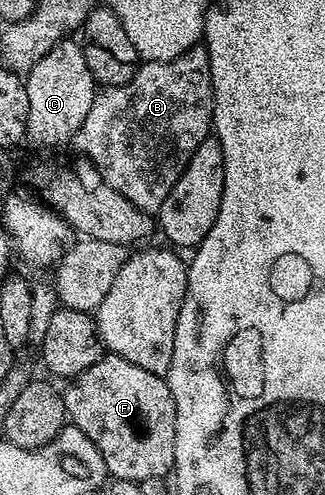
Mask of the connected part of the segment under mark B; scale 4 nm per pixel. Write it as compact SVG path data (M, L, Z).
M196 45L168 63L144 62L125 85L96 90L89 114L75 134L73 147L83 154L80 156L86 162L94 165L97 173L101 173L105 185L117 189L121 197L133 201L133 205L141 210L158 213L165 197L169 197L173 185L177 185L181 173L187 168L197 145L212 134L214 122L215 94L207 48Z

